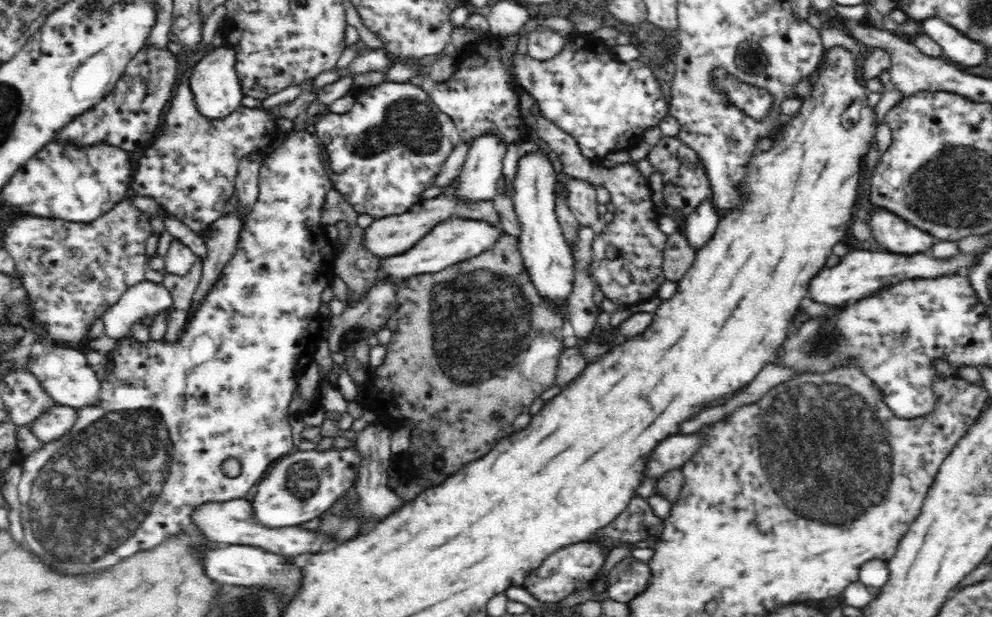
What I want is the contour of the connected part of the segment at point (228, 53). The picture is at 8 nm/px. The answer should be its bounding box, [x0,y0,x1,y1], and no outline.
[186,46,244,121]

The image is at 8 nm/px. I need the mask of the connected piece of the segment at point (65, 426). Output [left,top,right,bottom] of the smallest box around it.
[32,405,80,444]

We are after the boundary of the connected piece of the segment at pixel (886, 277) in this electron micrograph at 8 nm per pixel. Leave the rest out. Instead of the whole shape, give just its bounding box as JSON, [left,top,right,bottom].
[806,248,974,306]

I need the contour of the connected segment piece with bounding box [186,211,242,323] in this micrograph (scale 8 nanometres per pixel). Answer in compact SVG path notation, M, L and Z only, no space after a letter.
M234 212L222 216L211 222L204 233L208 245L208 258L202 261L202 276L200 282L190 298L190 305L186 308L186 321L190 323L206 296L212 291L214 284L223 274L227 263L232 259L242 224L239 216Z

